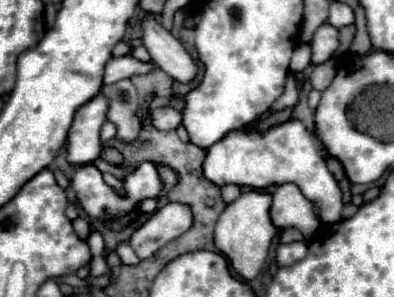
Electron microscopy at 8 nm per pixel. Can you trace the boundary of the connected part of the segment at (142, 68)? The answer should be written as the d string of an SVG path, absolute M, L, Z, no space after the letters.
M135 56L111 58L105 66L105 84L113 84L115 80L131 78L135 74L149 74L153 70L155 70L153 62L143 62L143 60L137 60Z

